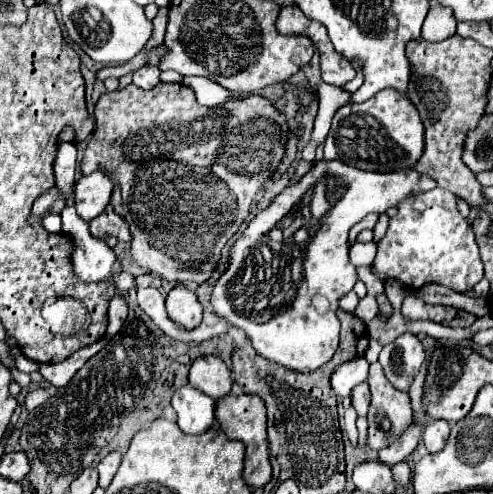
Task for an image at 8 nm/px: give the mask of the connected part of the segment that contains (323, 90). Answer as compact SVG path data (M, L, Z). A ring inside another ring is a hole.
M323 80L317 82L317 94L318 112L317 116L315 116L313 132L311 132L309 142L307 142L305 148L301 150L303 160L309 160L309 162L315 160L315 150L317 150L317 146L327 138L327 132L329 132L331 120L333 120L333 112L351 98L349 92L345 92L345 90L337 88L337 86L329 86L329 84L325 84Z

